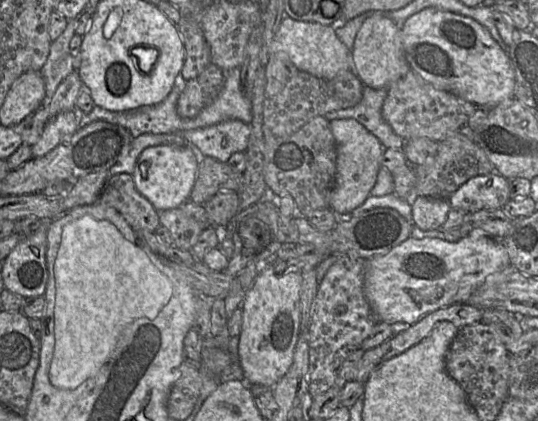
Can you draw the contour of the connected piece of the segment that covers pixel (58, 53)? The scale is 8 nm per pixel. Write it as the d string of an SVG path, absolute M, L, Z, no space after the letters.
M78 18L68 19L63 33L51 42L50 53L40 70L45 83L45 97L40 107L47 110L59 84L74 70L70 41L75 35Z

